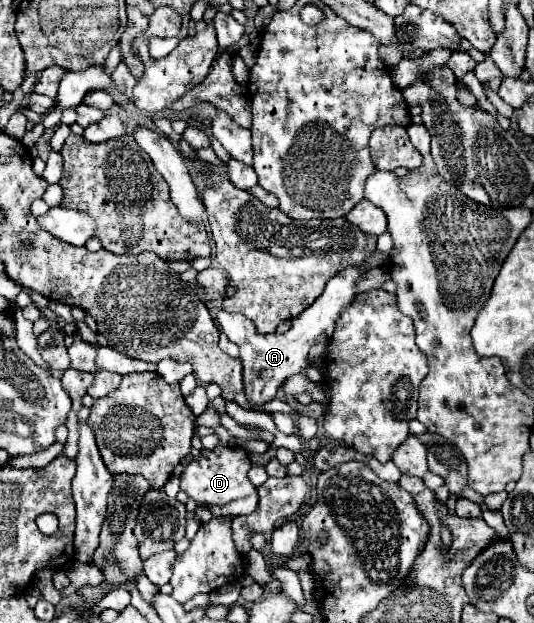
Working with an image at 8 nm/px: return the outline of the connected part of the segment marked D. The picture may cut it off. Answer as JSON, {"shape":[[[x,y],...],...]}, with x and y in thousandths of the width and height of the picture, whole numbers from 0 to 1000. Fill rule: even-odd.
{"shape":[[[406,713],[399,722],[376,719],[373,735],[365,735],[335,767],[339,787],[350,790],[369,812],[388,812],[401,830],[466,827],[481,815],[481,787],[463,767],[466,751],[466,729],[448,716]]]}

